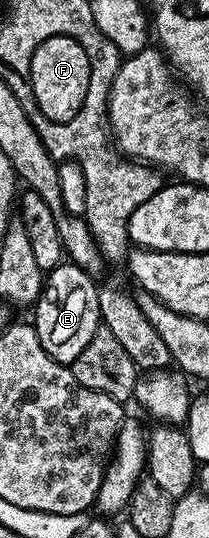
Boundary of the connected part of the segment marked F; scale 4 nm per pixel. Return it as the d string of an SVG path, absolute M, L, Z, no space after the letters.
M53 33L55 37L47 37L47 41L41 41L41 47L33 49L33 55L27 63L27 83L33 85L31 101L37 101L35 109L43 109L39 115L49 115L49 121L61 127L69 127L71 123L79 121L79 107L83 99L87 97L87 59L81 51L79 43L67 35L67 33Z

